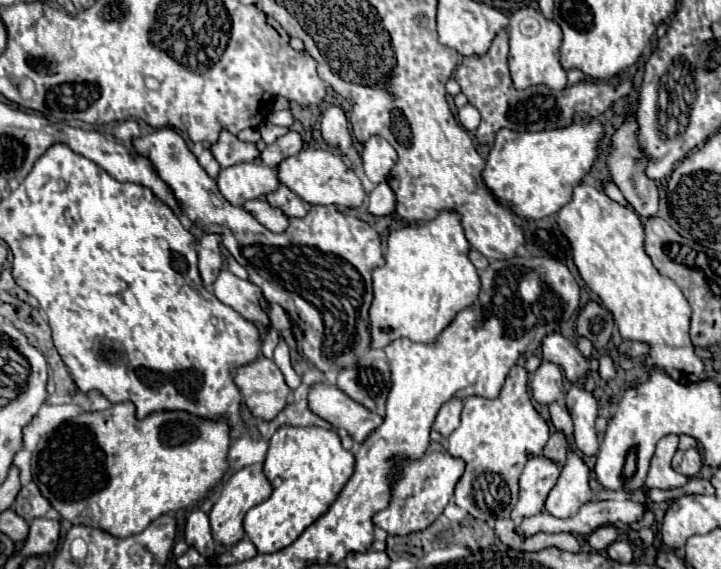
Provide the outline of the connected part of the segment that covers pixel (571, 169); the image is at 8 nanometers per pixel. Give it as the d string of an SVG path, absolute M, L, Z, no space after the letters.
M596 119L580 121L566 129L538 133L516 133L510 129L500 129L486 157L482 181L496 197L496 201L512 209L512 213L518 217L540 219L554 215L570 201L574 185L590 171L598 155L598 141L602 135L604 129Z

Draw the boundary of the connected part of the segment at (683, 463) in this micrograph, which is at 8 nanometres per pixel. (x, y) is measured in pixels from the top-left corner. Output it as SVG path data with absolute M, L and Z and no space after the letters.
M688 449L682 453L680 457L680 463L676 467L678 473L686 475L686 477L698 477L700 475L700 469L702 469L702 457L696 449Z

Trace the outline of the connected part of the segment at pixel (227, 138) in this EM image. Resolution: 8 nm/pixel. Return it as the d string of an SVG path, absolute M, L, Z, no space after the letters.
M226 129L220 131L220 137L214 145L210 145L210 151L222 169L244 161L254 161L258 157L258 149L254 143L244 143Z

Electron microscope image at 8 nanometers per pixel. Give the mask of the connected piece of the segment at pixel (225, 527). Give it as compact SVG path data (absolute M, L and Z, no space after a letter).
M254 463L254 465L248 465L240 471L236 471L228 483L224 485L218 501L214 503L212 511L210 511L210 523L212 523L212 533L214 533L214 539L220 543L220 545L226 545L226 547L232 547L236 541L240 541L246 531L244 531L244 517L248 513L248 509L252 509L254 505L258 505L260 501L268 499L272 493L272 485L270 481L264 477L264 471L262 471L262 463Z

